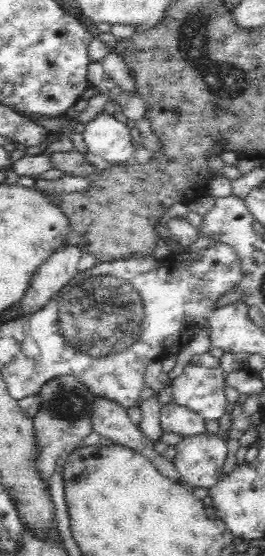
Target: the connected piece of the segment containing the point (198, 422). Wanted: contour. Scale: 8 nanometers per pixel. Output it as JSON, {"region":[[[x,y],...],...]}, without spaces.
{"region":[[[172,401],[161,406],[160,428],[184,438],[206,432],[205,420],[199,414]]]}

